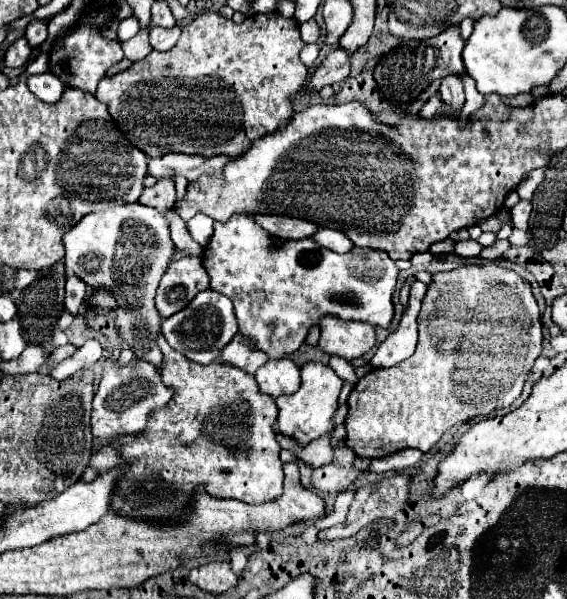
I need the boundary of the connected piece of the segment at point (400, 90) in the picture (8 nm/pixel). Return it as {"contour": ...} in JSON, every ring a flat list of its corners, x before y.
{"contour":[[448,25,440,35,424,39,424,41,402,41,396,49,392,49,388,55,380,59,380,63,374,69,374,79,380,91,388,99,396,99,400,103,412,101,434,79,442,79,444,75,450,75,450,73,454,75,464,73,464,63,462,63,464,45,466,43,460,39,458,25]]}

